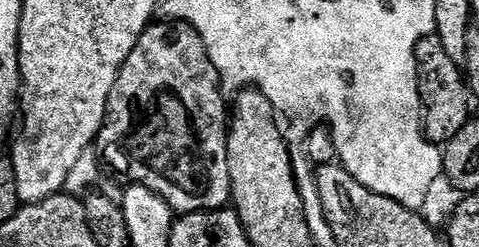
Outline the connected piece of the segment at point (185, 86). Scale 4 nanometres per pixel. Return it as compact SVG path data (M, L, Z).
M154 22L150 24L139 38L135 50L131 50L127 62L123 62L123 66L115 78L115 86L107 98L105 121L95 141L104 167L106 169L109 167L115 175L122 176L125 182L128 182L130 185L141 184L147 190L153 191L163 202L169 204L172 211L177 214L206 212L207 210L226 207L231 200L229 194L231 178L227 170L227 142L229 141L229 129L226 127L227 100L225 104L224 98L221 97L221 84L223 84L223 78L218 75L215 66L211 62L211 58L205 53L203 38L199 38L199 34L193 27L180 22Z

